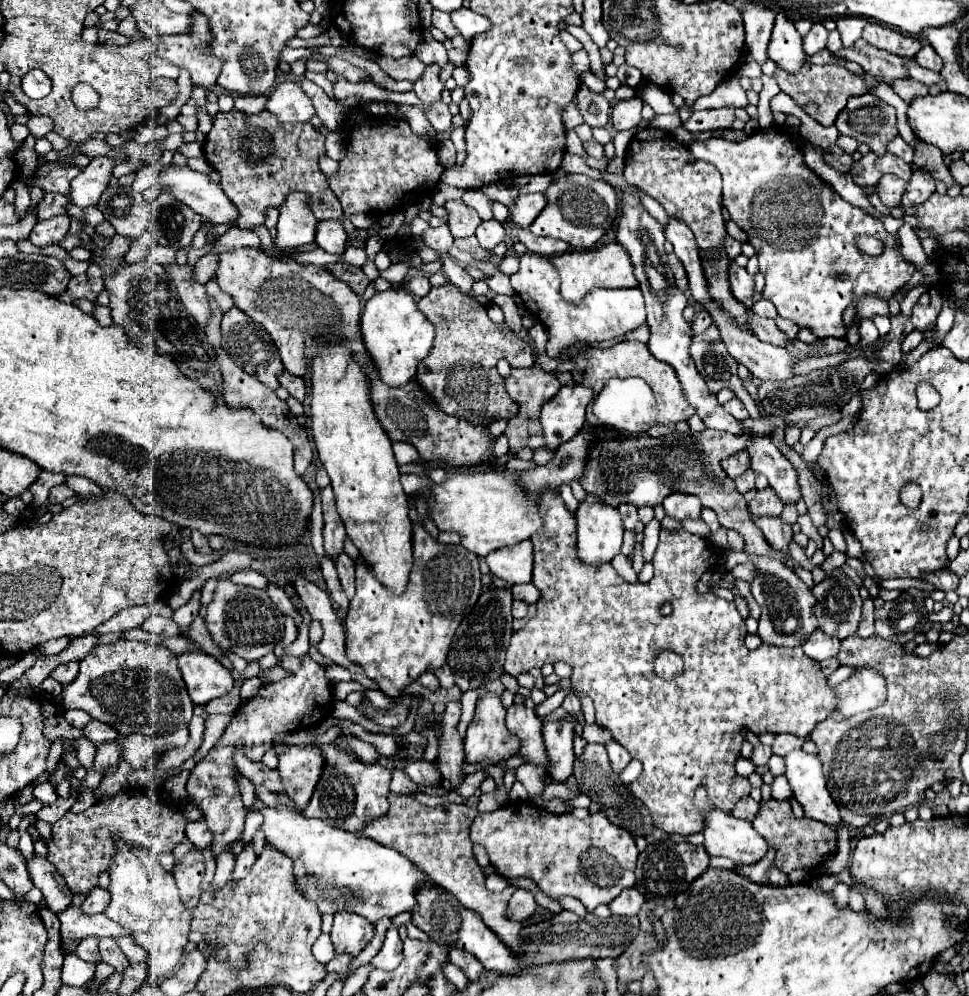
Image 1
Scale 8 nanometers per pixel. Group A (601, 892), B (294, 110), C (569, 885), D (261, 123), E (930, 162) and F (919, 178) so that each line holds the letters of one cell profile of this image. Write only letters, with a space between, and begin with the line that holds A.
A C
B
D
E
F

